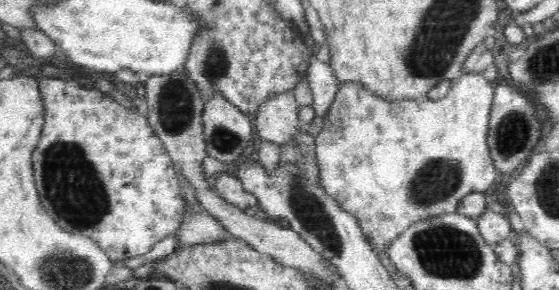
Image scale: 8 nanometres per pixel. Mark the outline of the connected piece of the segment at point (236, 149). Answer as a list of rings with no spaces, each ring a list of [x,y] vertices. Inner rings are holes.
[[[216,93],[205,103],[202,120],[208,157],[214,157],[227,166],[242,156],[253,137],[252,118]]]

